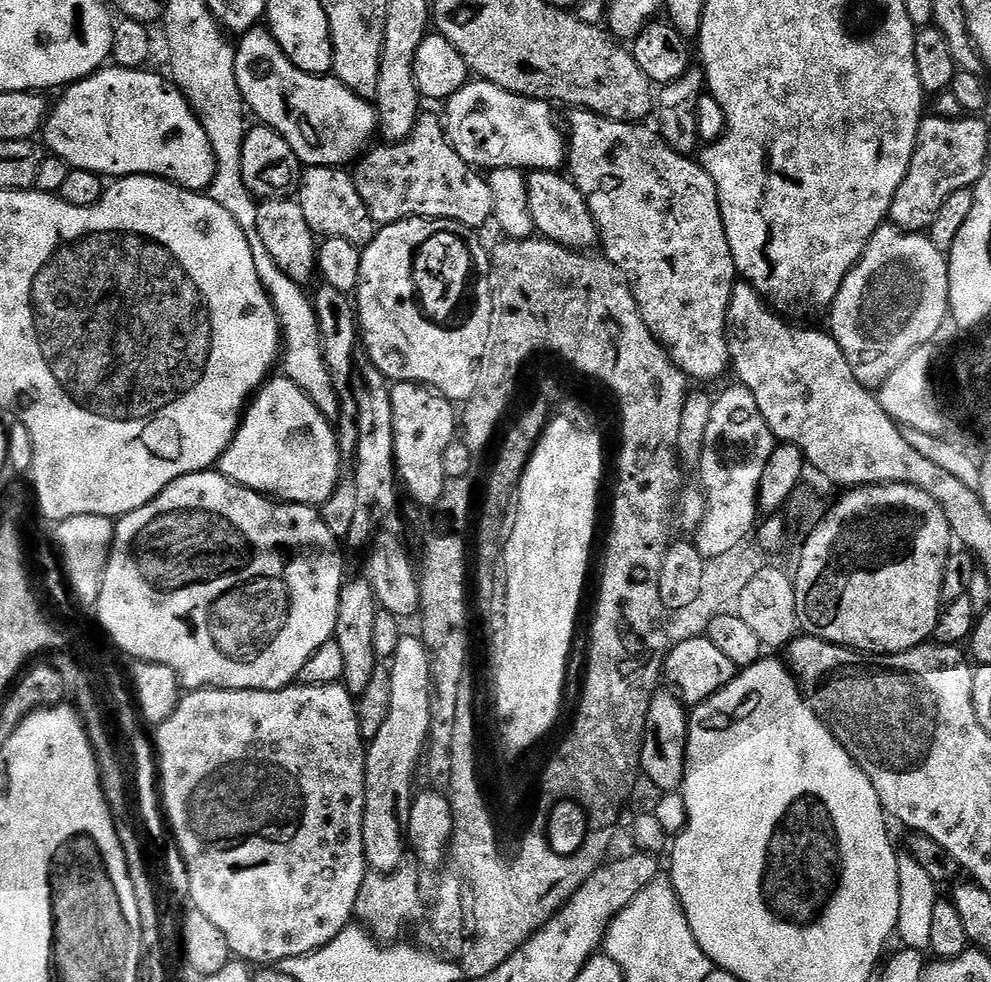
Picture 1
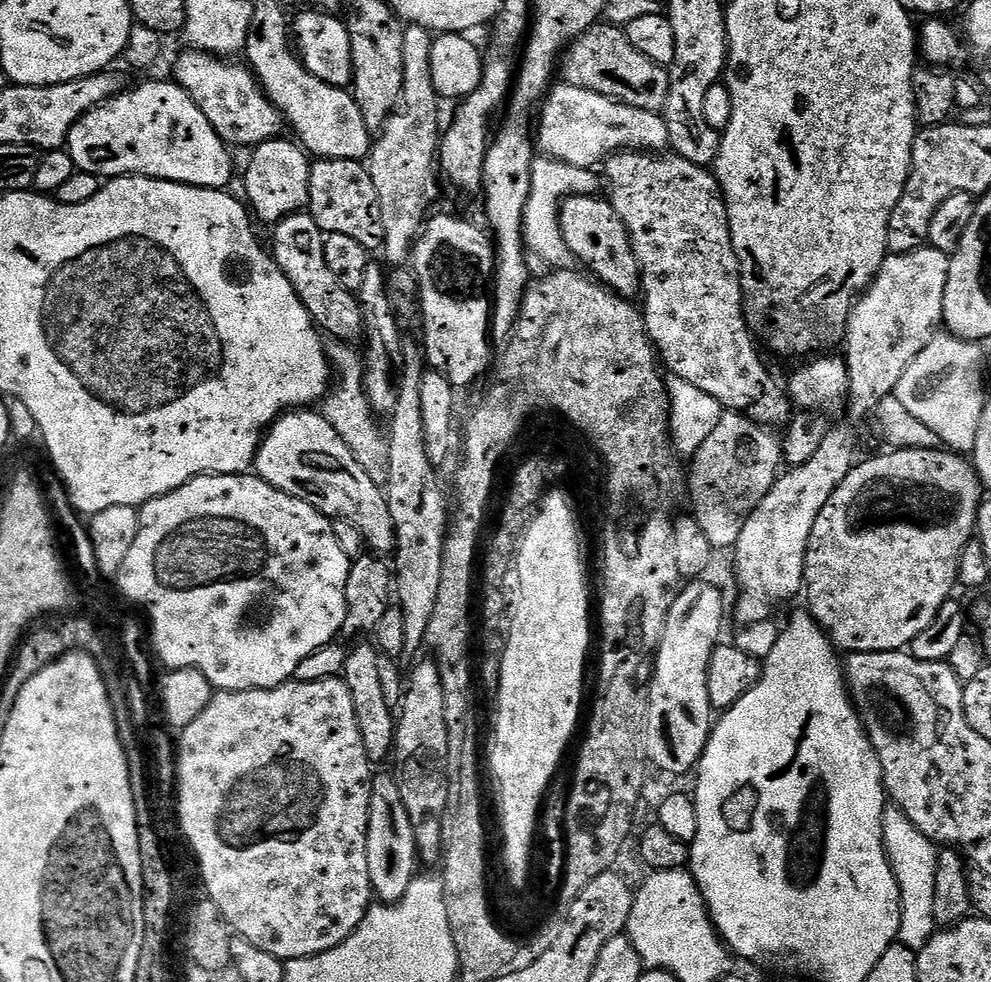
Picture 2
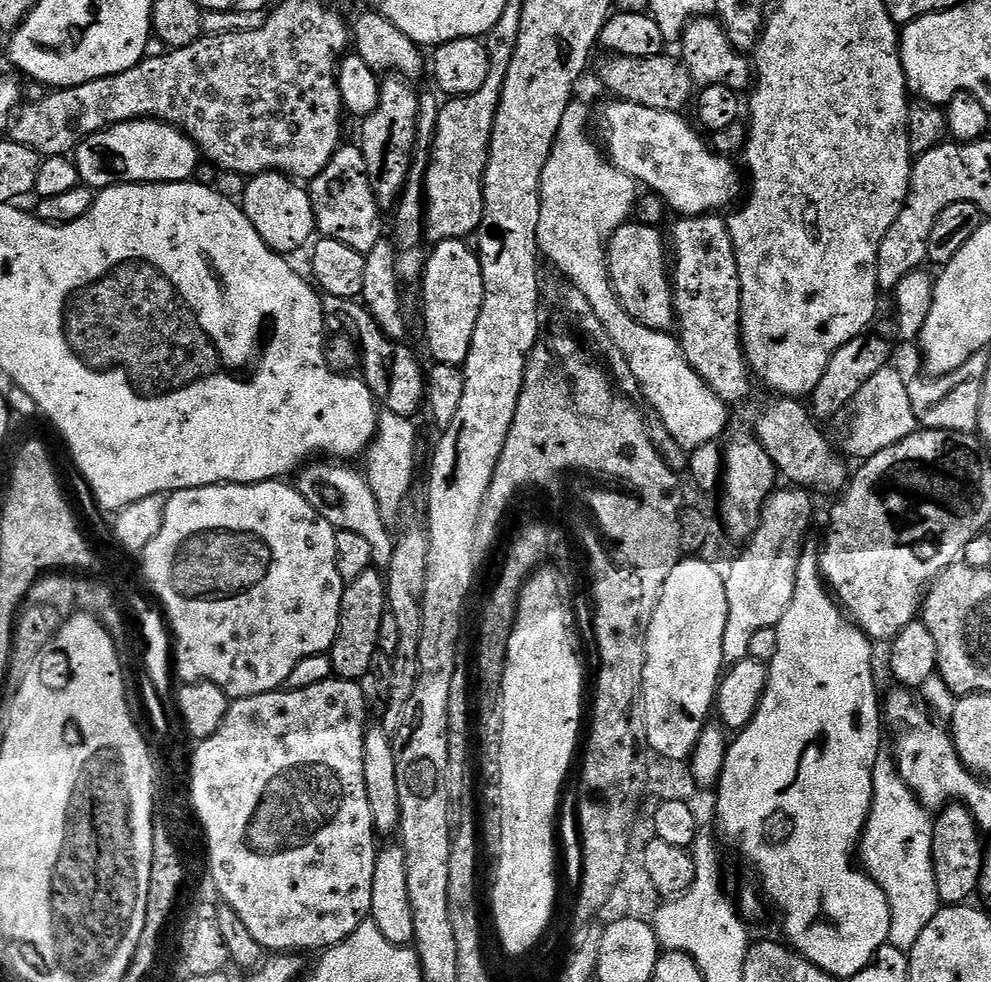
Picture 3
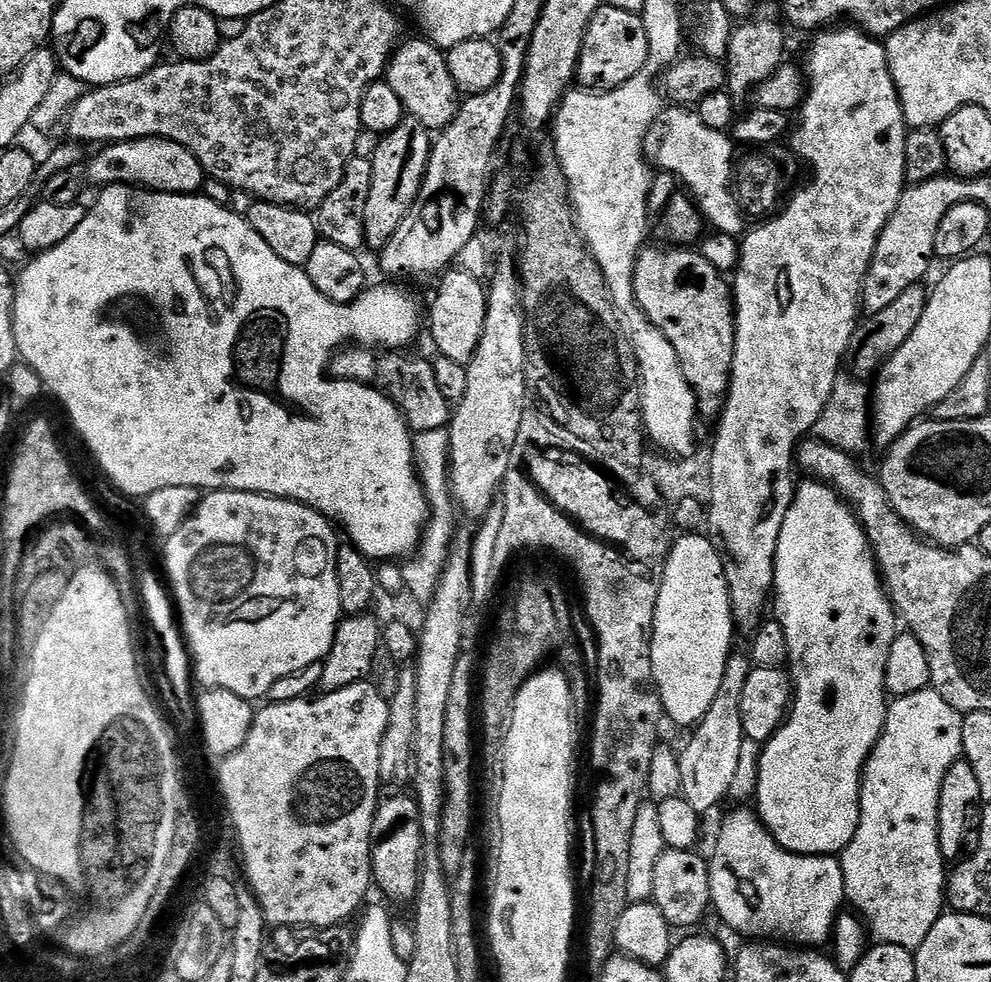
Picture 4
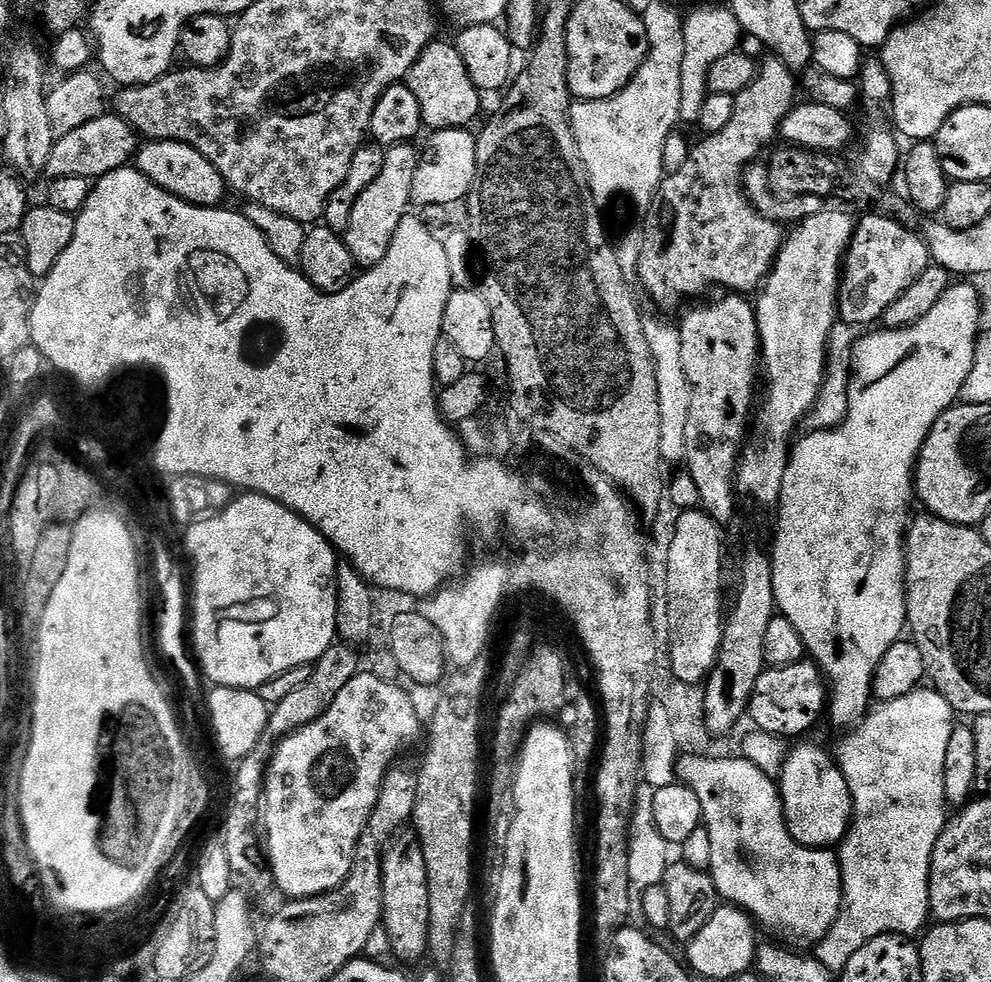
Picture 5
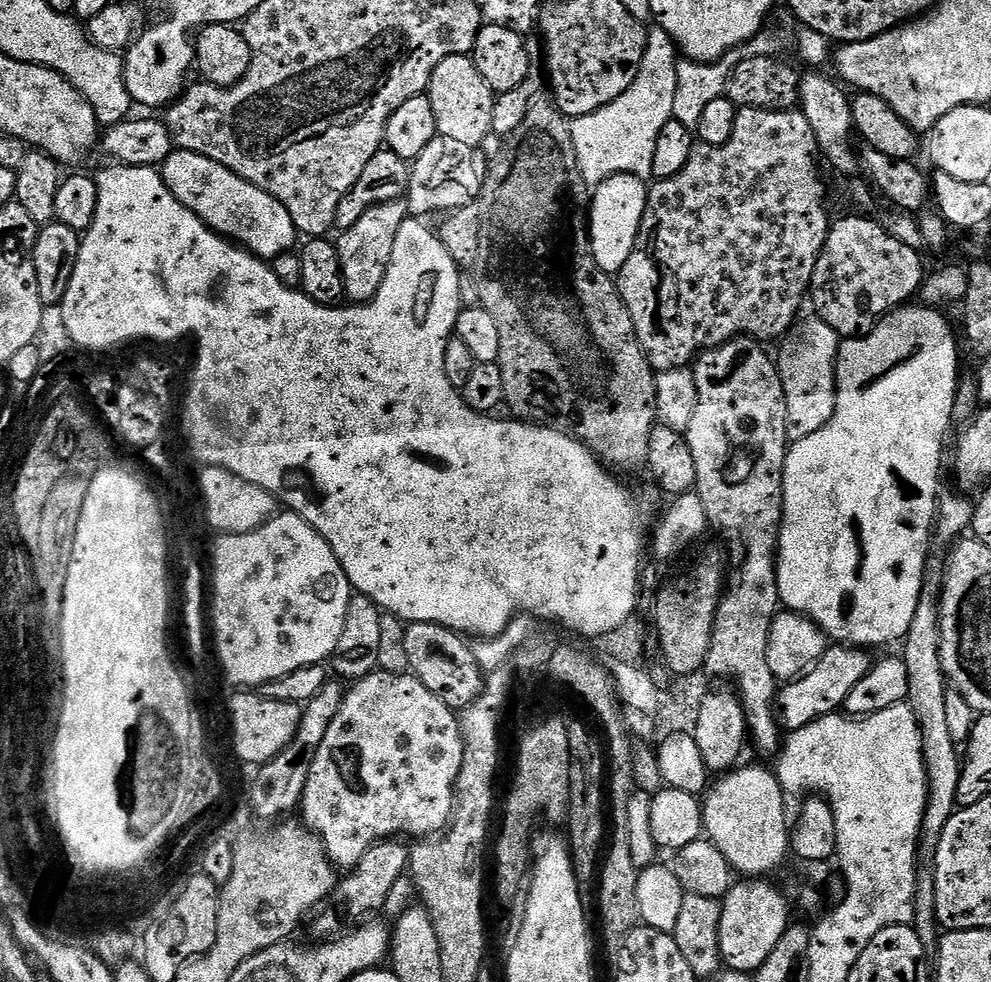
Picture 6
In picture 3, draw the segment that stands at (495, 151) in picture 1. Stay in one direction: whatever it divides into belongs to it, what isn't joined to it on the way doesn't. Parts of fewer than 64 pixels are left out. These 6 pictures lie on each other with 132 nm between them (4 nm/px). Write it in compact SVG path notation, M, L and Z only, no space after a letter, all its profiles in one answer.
M613 99L611 103L604 108L602 144L614 167L639 185L648 186L681 217L709 215L722 210L731 200L733 161L713 152L705 137L703 140L681 113L650 110L626 100Z

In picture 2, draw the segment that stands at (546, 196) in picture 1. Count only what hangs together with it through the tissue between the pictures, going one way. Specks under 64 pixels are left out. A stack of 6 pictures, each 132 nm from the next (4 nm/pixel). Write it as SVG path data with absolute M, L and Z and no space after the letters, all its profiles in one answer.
M599 195L568 197L560 205L560 229L573 257L592 268L591 275L605 288L625 298L635 297L635 292L637 295L641 291L640 267L632 252L632 240L622 218L618 218L607 199Z

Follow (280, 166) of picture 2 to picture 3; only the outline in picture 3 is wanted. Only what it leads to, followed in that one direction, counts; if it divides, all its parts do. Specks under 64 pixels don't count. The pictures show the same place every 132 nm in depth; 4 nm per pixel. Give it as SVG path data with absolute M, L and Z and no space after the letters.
M259 172L247 181L242 207L246 218L258 230L262 242L270 250L281 254L307 249L317 235L312 193L303 183L297 182L282 172Z

